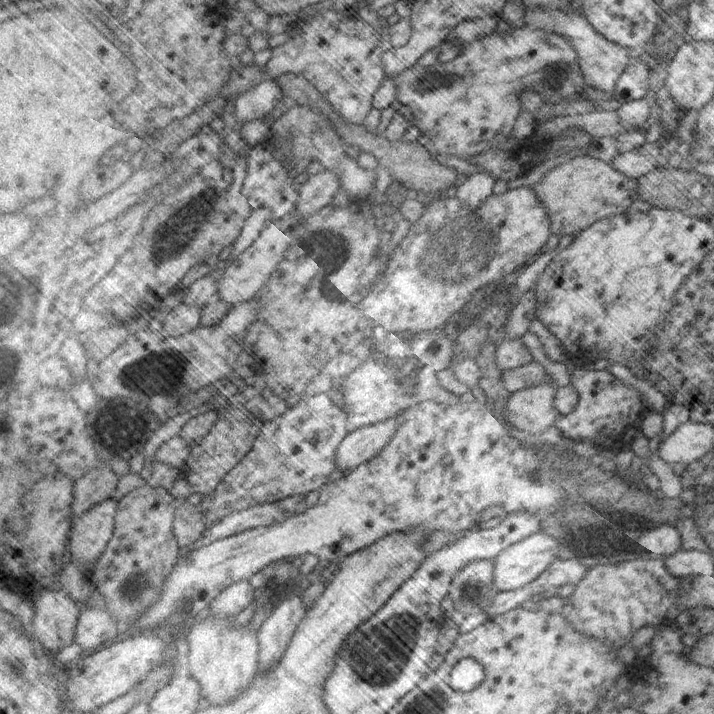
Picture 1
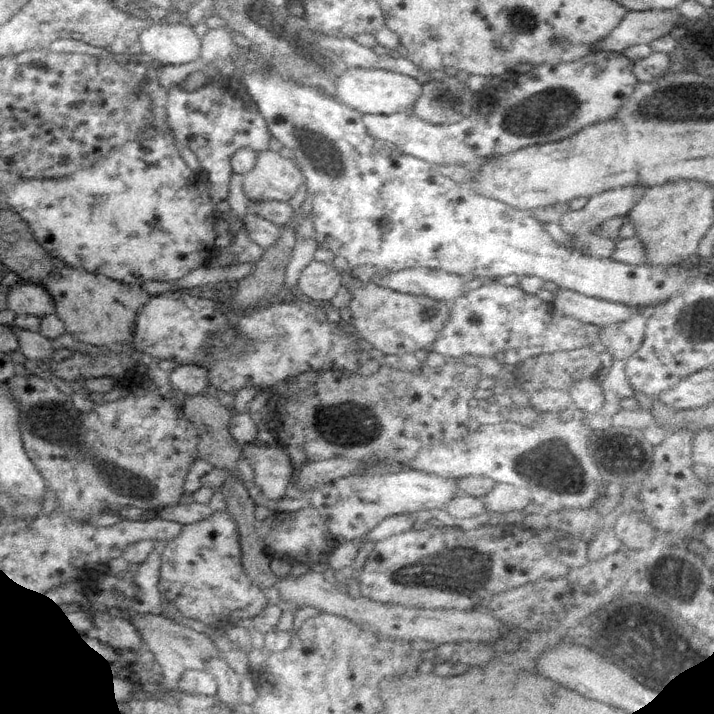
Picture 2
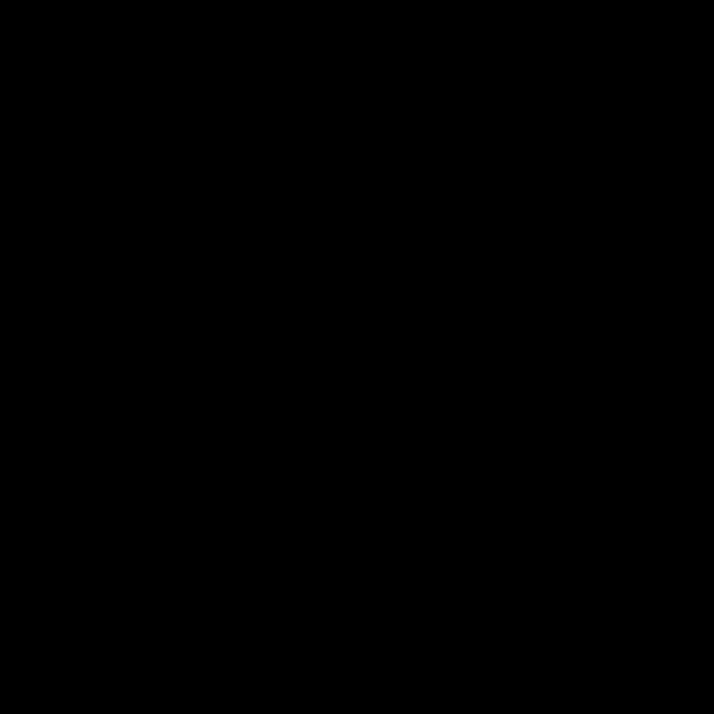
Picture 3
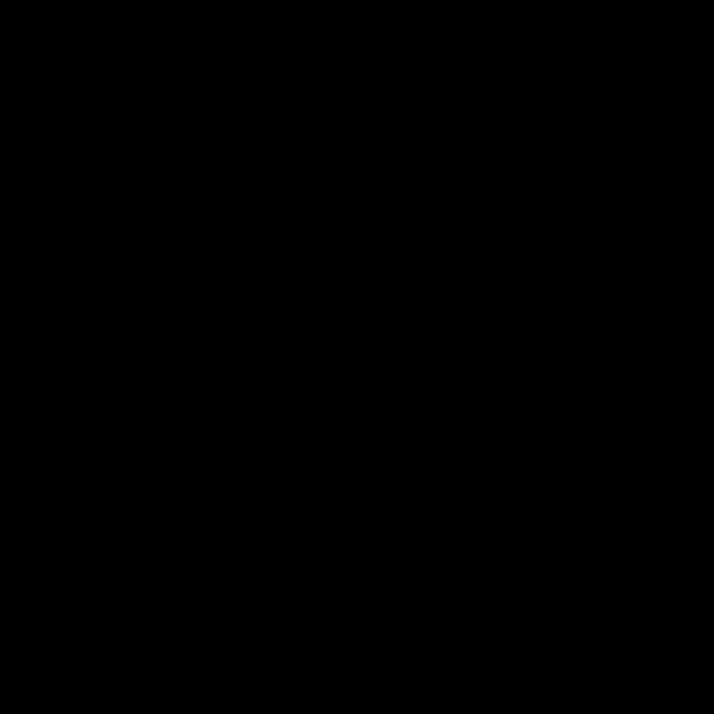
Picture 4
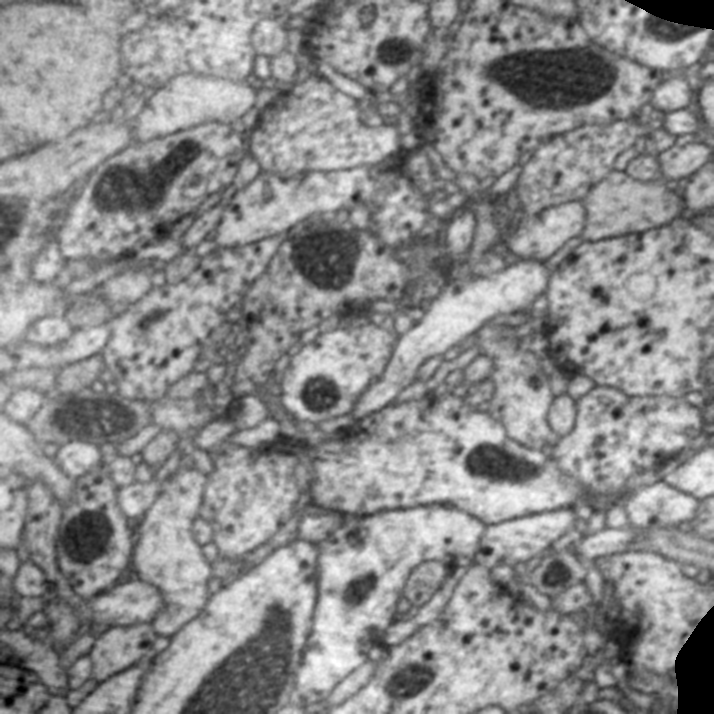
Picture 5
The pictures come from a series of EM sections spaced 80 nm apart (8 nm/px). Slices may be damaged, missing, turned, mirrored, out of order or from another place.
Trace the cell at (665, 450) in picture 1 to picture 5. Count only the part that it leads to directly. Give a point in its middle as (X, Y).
(703, 474)

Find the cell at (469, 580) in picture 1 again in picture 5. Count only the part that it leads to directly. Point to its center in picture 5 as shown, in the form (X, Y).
(426, 577)

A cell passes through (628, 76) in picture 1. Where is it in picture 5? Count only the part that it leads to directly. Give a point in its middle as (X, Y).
(673, 93)

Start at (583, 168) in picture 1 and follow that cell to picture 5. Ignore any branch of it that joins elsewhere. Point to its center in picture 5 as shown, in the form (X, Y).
(619, 203)

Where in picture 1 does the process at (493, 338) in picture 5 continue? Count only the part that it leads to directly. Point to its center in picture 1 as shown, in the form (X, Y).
(531, 410)

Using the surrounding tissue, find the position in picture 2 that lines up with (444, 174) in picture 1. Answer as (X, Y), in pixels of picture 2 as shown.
(196, 413)

